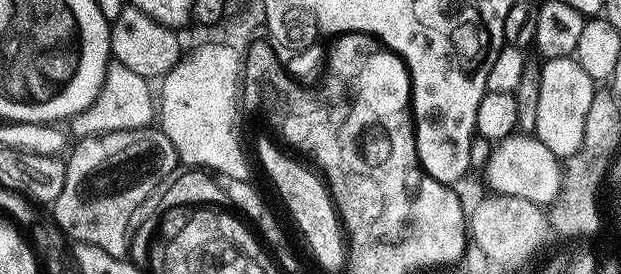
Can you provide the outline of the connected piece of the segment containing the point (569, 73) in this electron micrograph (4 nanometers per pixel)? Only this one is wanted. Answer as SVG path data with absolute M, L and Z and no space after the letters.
M564 58L542 65L543 73L538 73L540 96L537 98L537 122L534 135L553 155L570 158L577 154L581 138L585 134L585 120L589 106L597 91L596 81L591 80L585 70L573 58Z

